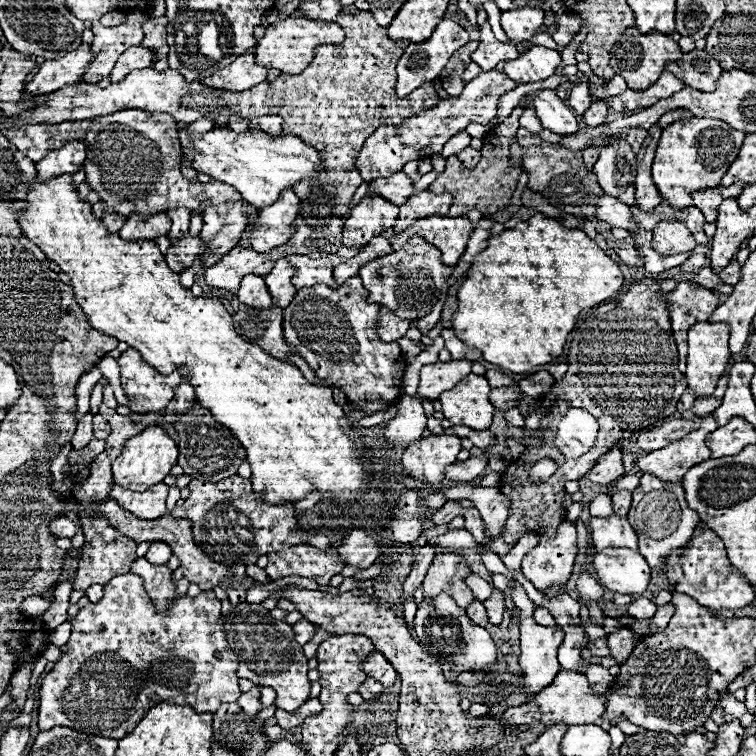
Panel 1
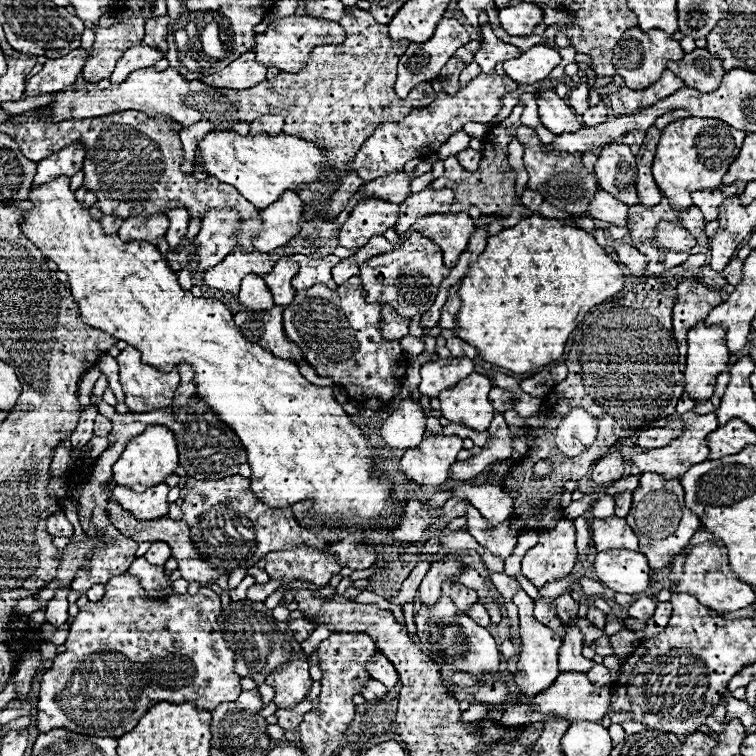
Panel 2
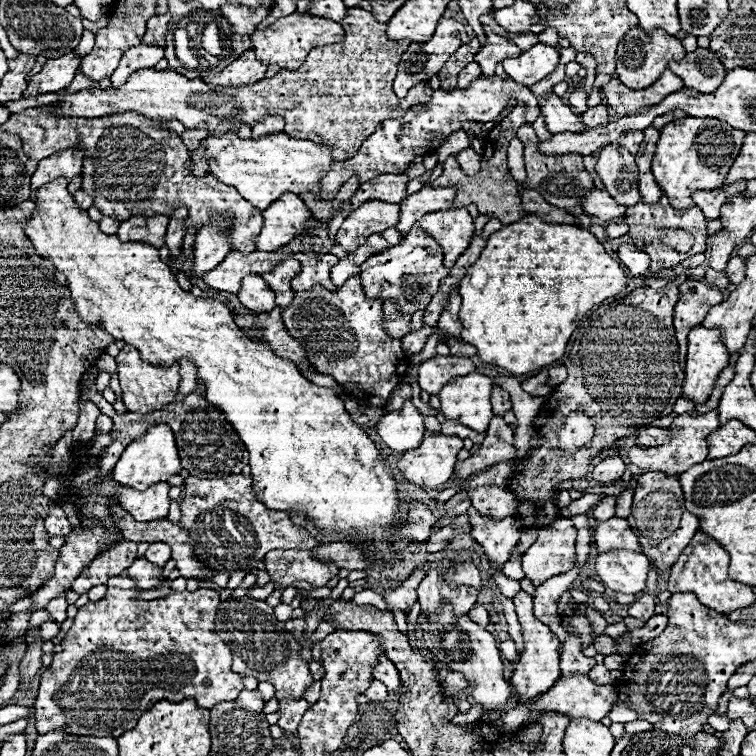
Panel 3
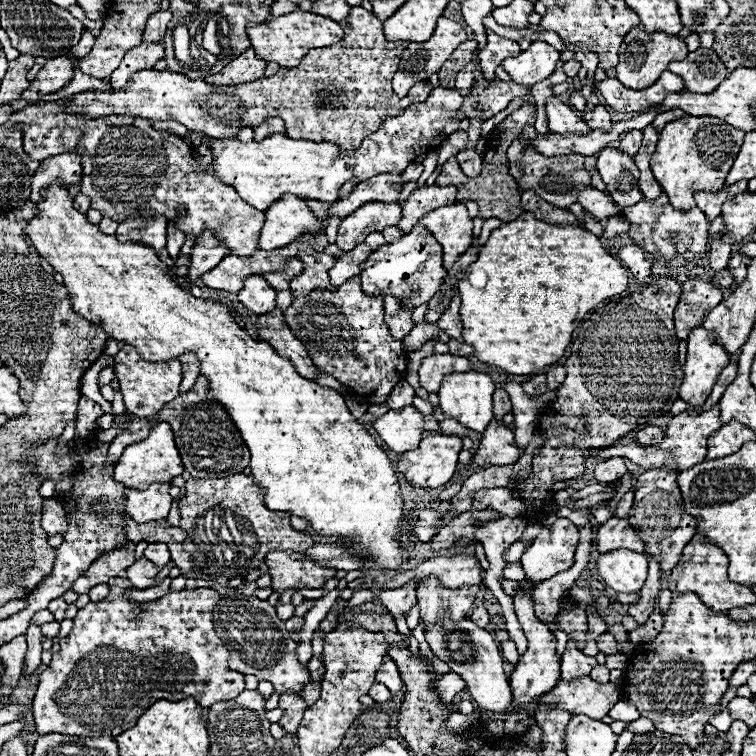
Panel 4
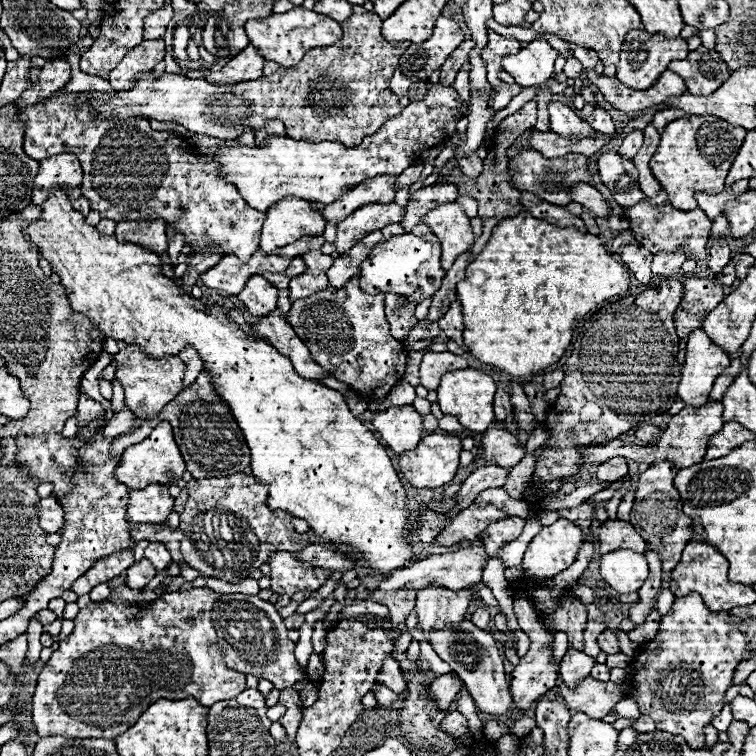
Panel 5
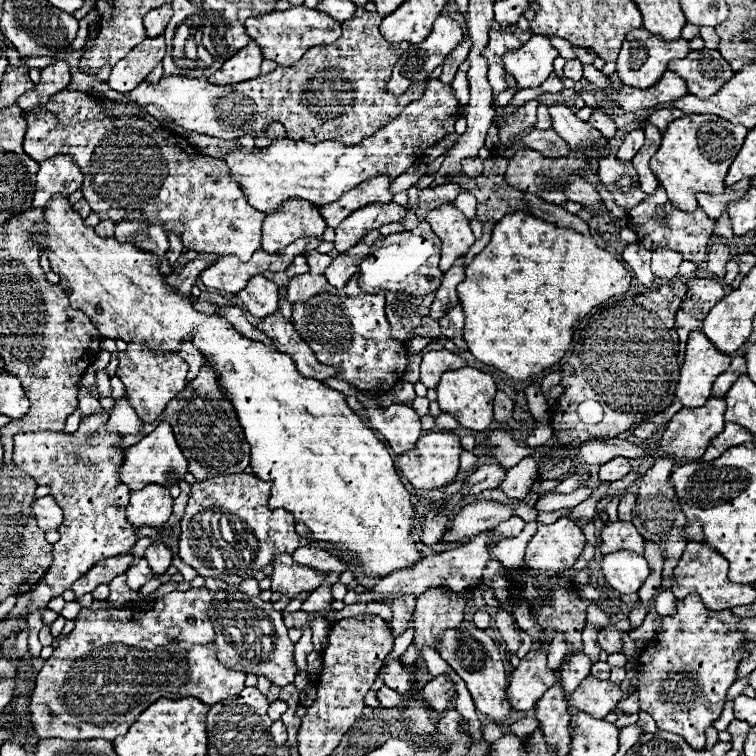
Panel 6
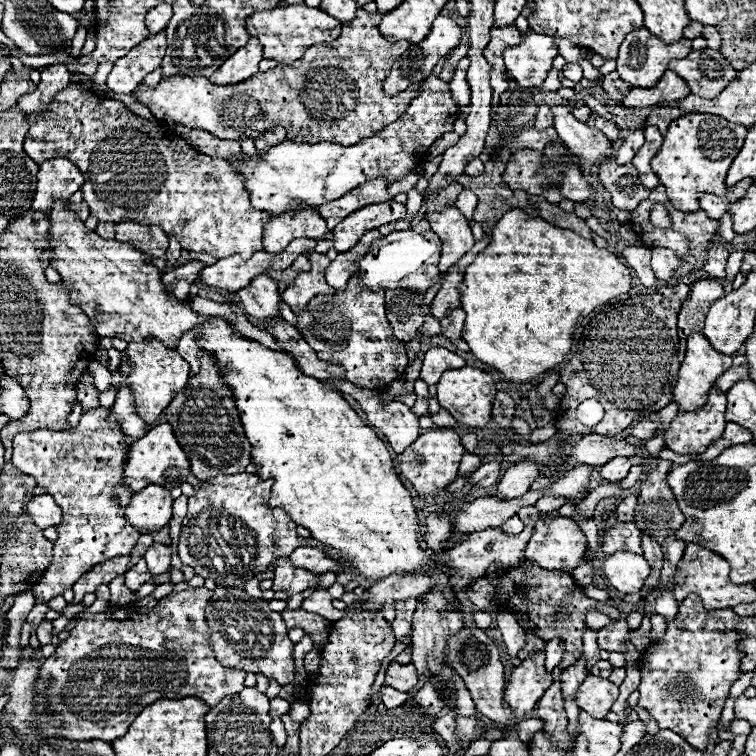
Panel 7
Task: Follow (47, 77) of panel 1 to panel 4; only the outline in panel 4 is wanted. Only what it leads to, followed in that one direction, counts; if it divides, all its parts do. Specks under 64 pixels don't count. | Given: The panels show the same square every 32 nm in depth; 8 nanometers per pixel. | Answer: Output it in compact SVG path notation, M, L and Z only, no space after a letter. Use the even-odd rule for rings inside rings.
M66 54L60 58L52 58L44 64L44 68L30 82L30 88L22 94L24 100L38 100L44 94L52 94L70 84L74 76L74 56Z

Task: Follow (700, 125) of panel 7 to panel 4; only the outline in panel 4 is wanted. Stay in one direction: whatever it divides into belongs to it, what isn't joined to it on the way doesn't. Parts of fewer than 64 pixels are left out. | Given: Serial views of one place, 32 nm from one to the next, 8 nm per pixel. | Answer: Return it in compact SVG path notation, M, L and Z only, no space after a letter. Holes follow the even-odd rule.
M684 116L664 126L660 132L660 140L656 146L656 152L650 160L652 172L670 198L670 204L676 210L690 210L696 206L692 194L698 190L704 192L716 192L724 188L726 174L740 152L740 142L744 140L744 130L732 128L726 122L720 122L712 116ZM678 136L682 142L692 142L696 146L676 146Z

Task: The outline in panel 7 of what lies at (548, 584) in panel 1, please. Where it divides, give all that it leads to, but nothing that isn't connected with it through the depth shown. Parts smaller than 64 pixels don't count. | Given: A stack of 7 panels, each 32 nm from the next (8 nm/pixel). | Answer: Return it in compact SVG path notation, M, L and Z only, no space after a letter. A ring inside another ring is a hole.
M558 516L550 522L544 522L544 520L536 522L534 534L526 546L526 560L548 572L554 572L554 570L568 572L568 570L576 568L578 560L584 556L584 550L586 550L586 536L580 532L576 520Z

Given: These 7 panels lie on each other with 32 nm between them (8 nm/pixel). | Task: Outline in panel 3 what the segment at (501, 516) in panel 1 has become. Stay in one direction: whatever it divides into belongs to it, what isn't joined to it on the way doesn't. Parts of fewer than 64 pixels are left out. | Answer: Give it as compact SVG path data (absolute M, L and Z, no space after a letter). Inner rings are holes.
M482 486L482 488L470 488L466 490L472 506L484 514L486 518L498 522L508 516L514 516L518 510L518 504L514 502L512 494L498 486Z

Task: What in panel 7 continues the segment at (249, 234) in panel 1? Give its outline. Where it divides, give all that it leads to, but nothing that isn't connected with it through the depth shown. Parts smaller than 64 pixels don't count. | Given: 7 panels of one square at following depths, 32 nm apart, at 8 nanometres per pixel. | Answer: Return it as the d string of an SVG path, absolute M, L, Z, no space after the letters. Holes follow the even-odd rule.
M296 206L296 210L288 210L288 212L282 212L282 214L274 214L268 218L268 222L264 224L264 250L270 252L270 254L280 254L292 240L296 238L316 238L316 240L322 240L324 234L328 232L328 226L324 222L324 218L320 218L318 210L312 208L312 206Z

